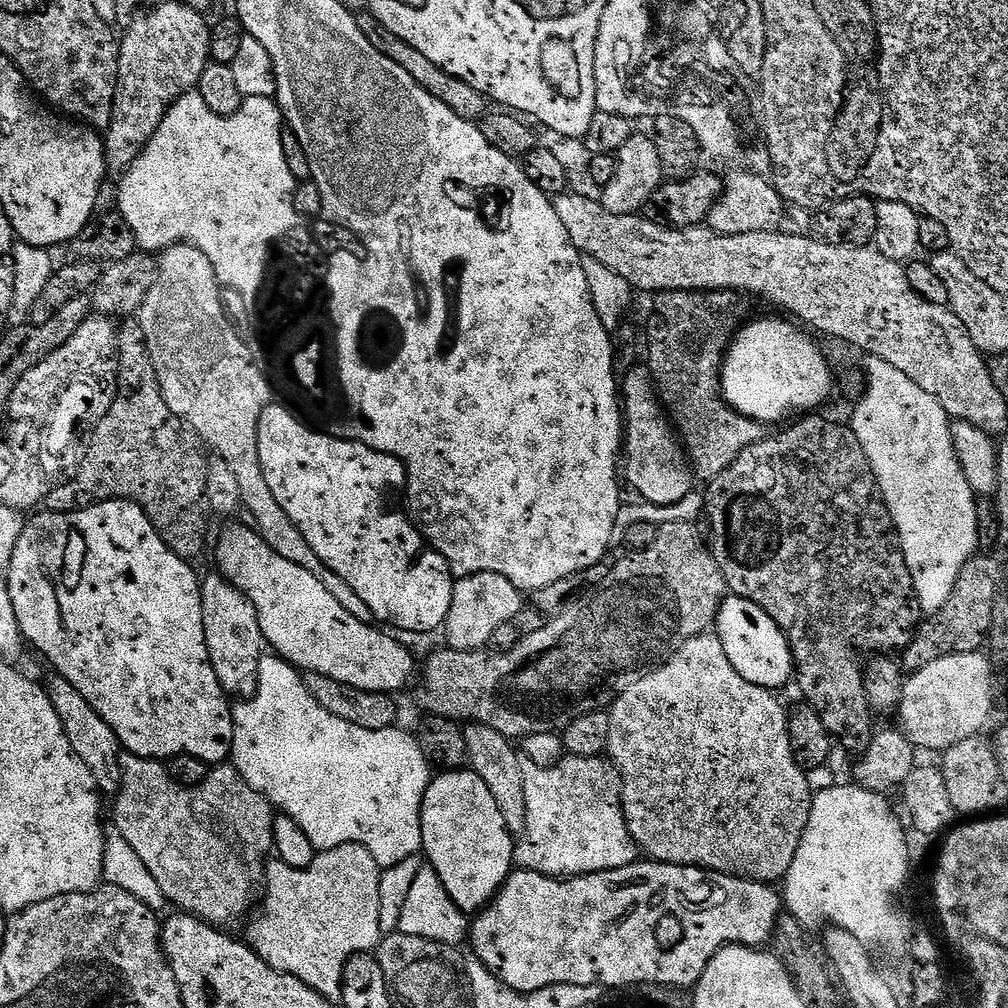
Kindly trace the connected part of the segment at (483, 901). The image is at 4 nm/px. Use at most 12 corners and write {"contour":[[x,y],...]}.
{"contour":[[444,770],[424,799],[427,863],[466,914],[492,904],[516,840],[490,786]]}

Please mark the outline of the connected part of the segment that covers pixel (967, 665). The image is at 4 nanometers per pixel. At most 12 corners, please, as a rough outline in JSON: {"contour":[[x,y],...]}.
{"contour":[[987,660],[912,681],[908,729],[936,754],[981,735],[996,708]]}

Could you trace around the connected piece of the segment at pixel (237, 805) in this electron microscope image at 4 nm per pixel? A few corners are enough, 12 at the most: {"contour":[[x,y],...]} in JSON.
{"contour":[[123,757],[118,834],[169,905],[247,914],[278,819],[235,766]]}

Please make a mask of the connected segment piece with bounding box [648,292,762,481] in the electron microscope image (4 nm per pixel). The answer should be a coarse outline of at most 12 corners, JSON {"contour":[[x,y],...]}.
{"contour":[[737,297],[655,300],[651,369],[699,479],[762,439],[720,386]]}

